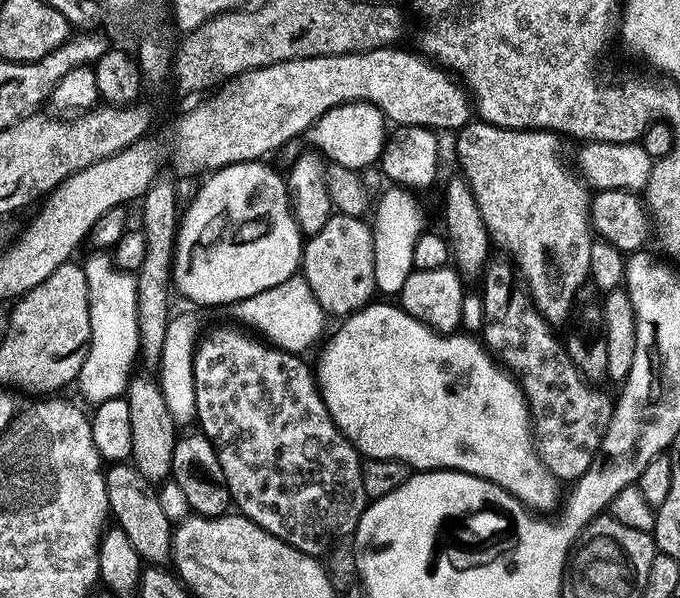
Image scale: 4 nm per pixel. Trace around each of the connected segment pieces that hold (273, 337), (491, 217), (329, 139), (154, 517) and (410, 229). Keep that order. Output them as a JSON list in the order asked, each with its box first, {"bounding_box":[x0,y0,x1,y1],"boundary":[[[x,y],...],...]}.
[{"bounding_box":[234,274,326,349],"boundary":[[[302,274],[291,276],[286,282],[278,282],[278,286],[270,286],[270,290],[262,290],[250,298],[239,301],[234,311],[241,320],[237,320],[241,325],[247,326],[253,333],[259,334],[265,341],[276,346],[301,344],[304,348],[315,349],[326,336],[326,313],[322,310],[318,298],[314,298],[314,290],[310,290]]]},{"bounding_box":[456,120,594,326],"boundary":[[[472,120],[459,129],[456,136],[458,136],[456,140],[456,154],[462,168],[460,169],[461,173],[474,192],[474,198],[478,202],[478,210],[482,210],[482,222],[486,222],[488,234],[492,237],[493,245],[495,245],[497,249],[500,247],[502,251],[509,252],[509,254],[504,254],[510,257],[515,271],[519,273],[519,275],[520,272],[524,275],[524,280],[528,283],[528,285],[526,285],[526,291],[528,295],[532,297],[532,303],[535,304],[537,310],[548,319],[549,324],[560,326],[560,323],[562,323],[571,312],[573,315],[574,305],[577,303],[576,295],[583,290],[584,283],[587,285],[590,280],[588,274],[590,270],[590,246],[594,239],[594,233],[590,219],[592,196],[590,195],[588,185],[573,171],[570,164],[570,169],[568,169],[567,162],[560,157],[560,143],[562,143],[562,140],[555,132],[533,130],[530,128],[503,128],[502,126],[494,126],[481,120]]]},{"bounding_box":[310,100,388,171],"boundary":[[[361,100],[332,107],[310,129],[310,137],[320,146],[319,151],[331,163],[346,166],[352,171],[363,170],[379,161],[387,135],[388,122],[376,104]]]},{"bounding_box":[105,462,174,566],"boundary":[[[116,462],[105,473],[108,508],[115,527],[130,538],[141,561],[149,565],[164,566],[172,555],[174,524],[166,518],[159,501],[158,488],[153,481],[142,478],[140,471],[131,462]]]},{"bounding_box":[370,186,426,298],"boundary":[[[388,186],[379,193],[380,202],[374,206],[376,221],[373,219],[370,224],[374,238],[374,282],[377,293],[385,292],[388,298],[395,297],[406,286],[406,278],[414,271],[414,248],[426,228],[424,212],[415,198],[405,187]]]}]

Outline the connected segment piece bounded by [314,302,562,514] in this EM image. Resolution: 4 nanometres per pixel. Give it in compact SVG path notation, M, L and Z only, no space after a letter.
M373 302L353 312L343 321L344 324L336 333L329 335L323 341L319 349L320 357L314 360L316 383L320 385L320 393L330 410L330 418L339 426L340 433L356 447L356 451L365 457L381 460L382 458L394 458L406 462L409 469L434 472L447 470L449 472L465 472L474 474L483 480L494 482L509 492L515 500L520 501L525 508L536 514L548 514L548 511L560 500L561 481L550 474L550 470L540 461L536 453L536 441L532 435L532 415L528 412L528 400L519 383L497 361L493 360L491 352L483 343L472 334L445 334L436 332L428 324L421 320L415 320L409 312L392 302L379 304Z

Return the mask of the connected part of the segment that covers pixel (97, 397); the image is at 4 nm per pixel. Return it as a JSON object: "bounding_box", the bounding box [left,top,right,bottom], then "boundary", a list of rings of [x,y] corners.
{"bounding_box":[76,250,140,405],"boundary":[[[104,250],[93,251],[82,267],[89,284],[91,340],[82,370],[76,379],[81,394],[98,405],[119,399],[128,389],[128,380],[139,355],[140,335],[137,320],[137,280],[133,273],[117,268]]]}

